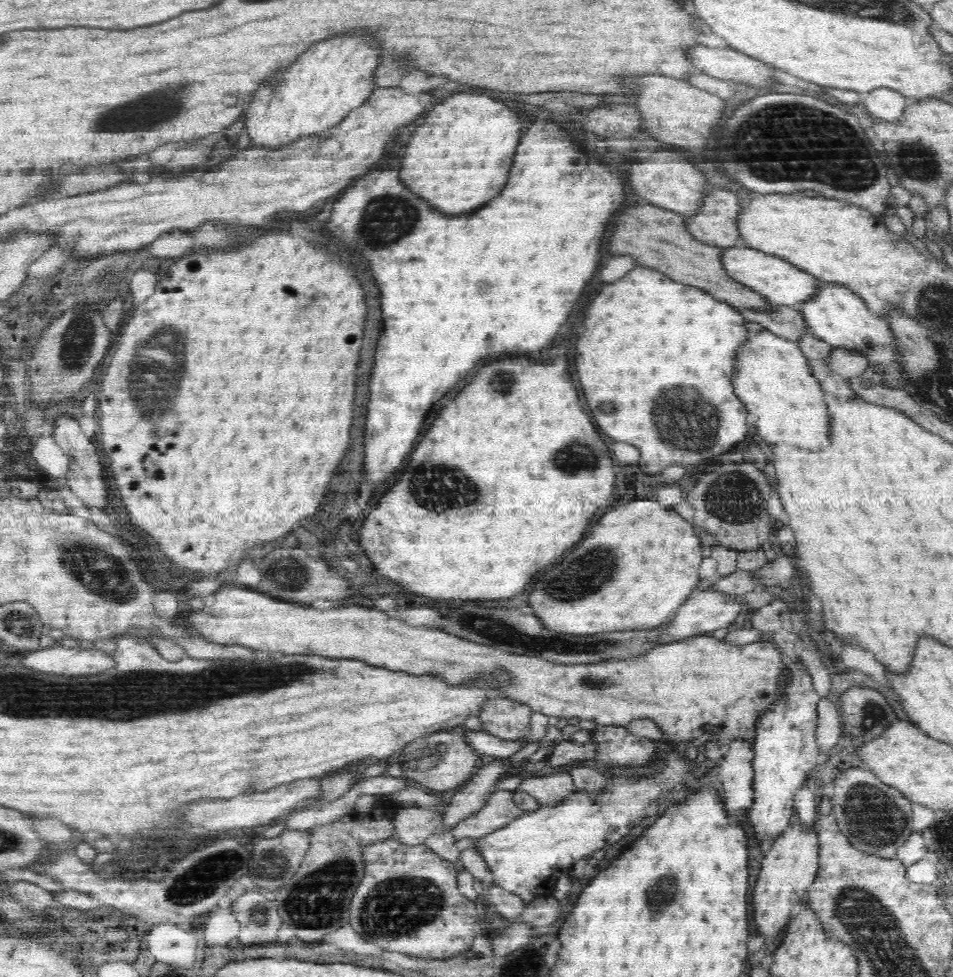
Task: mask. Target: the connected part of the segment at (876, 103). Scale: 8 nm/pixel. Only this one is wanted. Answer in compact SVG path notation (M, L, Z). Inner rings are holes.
M880 87L867 93L861 106L876 119L894 122L904 113L906 106L913 101L902 96L897 90Z

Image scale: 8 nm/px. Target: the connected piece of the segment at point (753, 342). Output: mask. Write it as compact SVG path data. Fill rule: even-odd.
M766 330L750 336L738 350L734 364L737 398L758 414L758 436L774 446L802 446L812 450L830 436L830 410L824 404L820 381L812 375L808 357L793 342Z

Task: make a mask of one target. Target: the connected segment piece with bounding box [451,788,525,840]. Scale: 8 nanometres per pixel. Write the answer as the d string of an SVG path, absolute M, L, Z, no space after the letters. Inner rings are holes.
M496 788L485 805L454 825L451 833L457 839L477 840L506 826L524 812L515 805L512 791Z

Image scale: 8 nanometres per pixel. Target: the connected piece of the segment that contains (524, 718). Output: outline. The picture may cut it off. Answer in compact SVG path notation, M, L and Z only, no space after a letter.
M496 696L488 699L479 712L484 731L502 740L518 740L528 734L533 710L508 697Z

